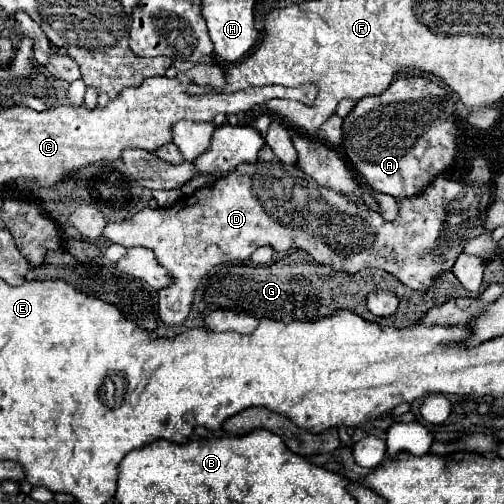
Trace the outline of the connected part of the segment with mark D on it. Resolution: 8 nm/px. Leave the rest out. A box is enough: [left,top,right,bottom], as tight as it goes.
[105,145,491,325]

